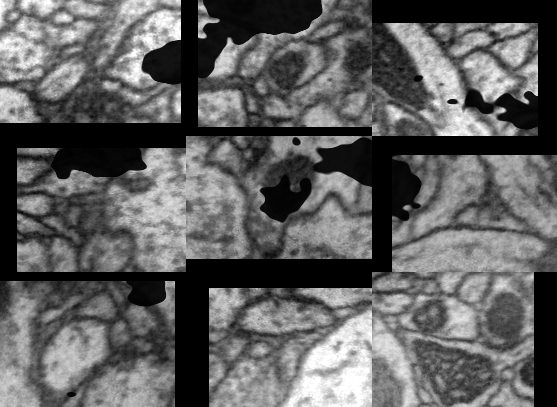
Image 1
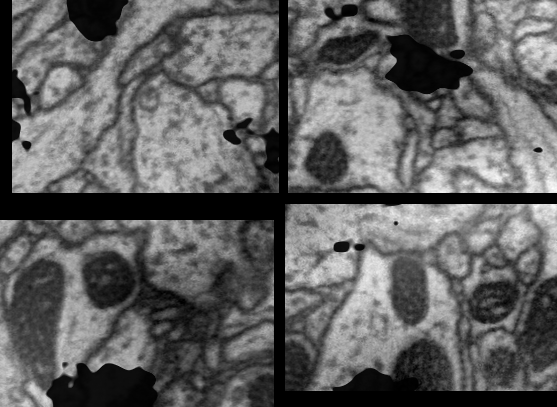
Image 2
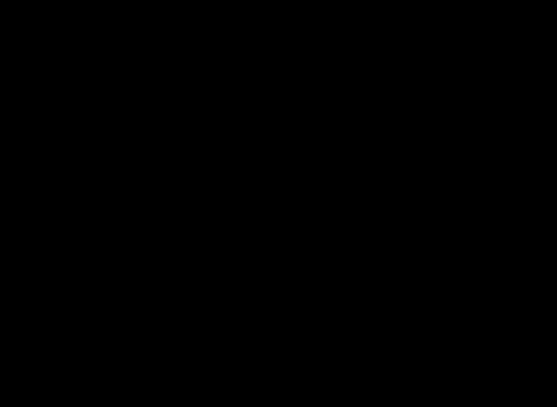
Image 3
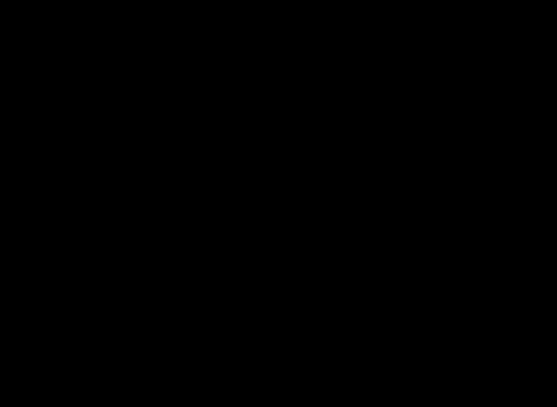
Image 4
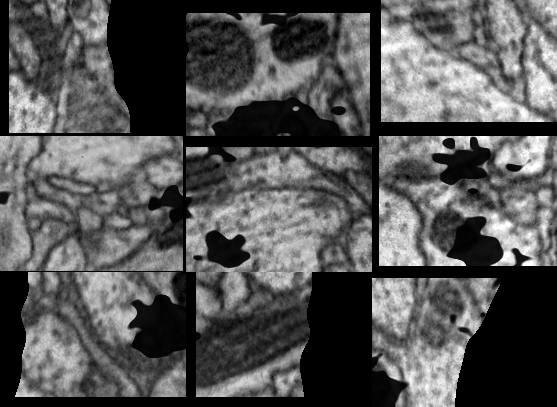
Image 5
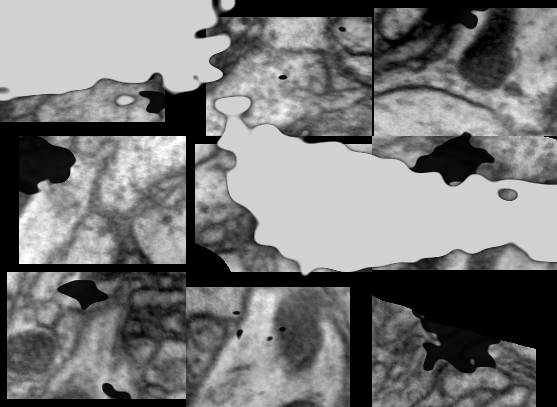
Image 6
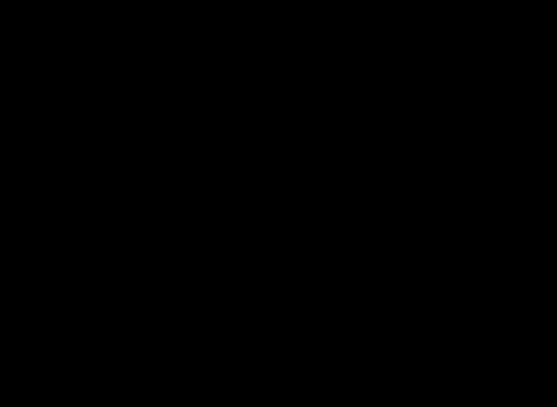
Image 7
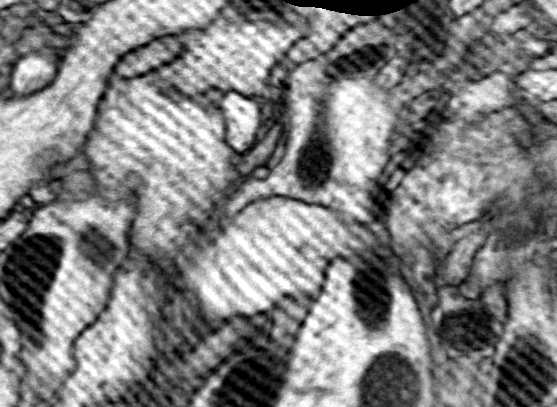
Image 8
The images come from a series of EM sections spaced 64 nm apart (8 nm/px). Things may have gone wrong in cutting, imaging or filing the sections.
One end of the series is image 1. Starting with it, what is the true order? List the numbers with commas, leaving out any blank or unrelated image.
1, 5, 2, 8, 6

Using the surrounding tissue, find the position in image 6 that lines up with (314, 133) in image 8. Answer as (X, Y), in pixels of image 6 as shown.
(488, 37)

